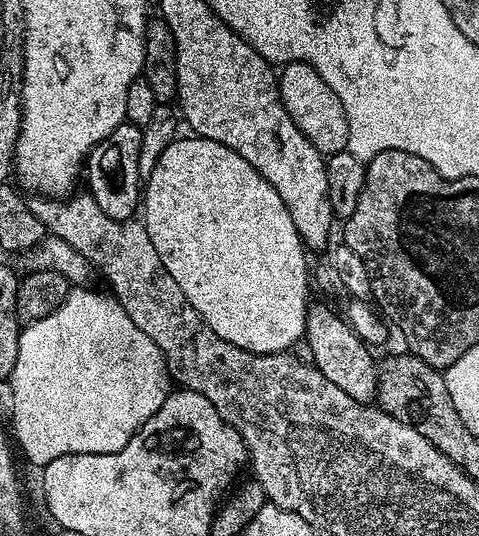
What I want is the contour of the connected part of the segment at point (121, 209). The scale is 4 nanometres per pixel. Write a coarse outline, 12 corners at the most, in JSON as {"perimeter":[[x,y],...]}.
{"perimeter":[[118,125],[85,162],[86,188],[109,219],[140,212],[138,125]]}

